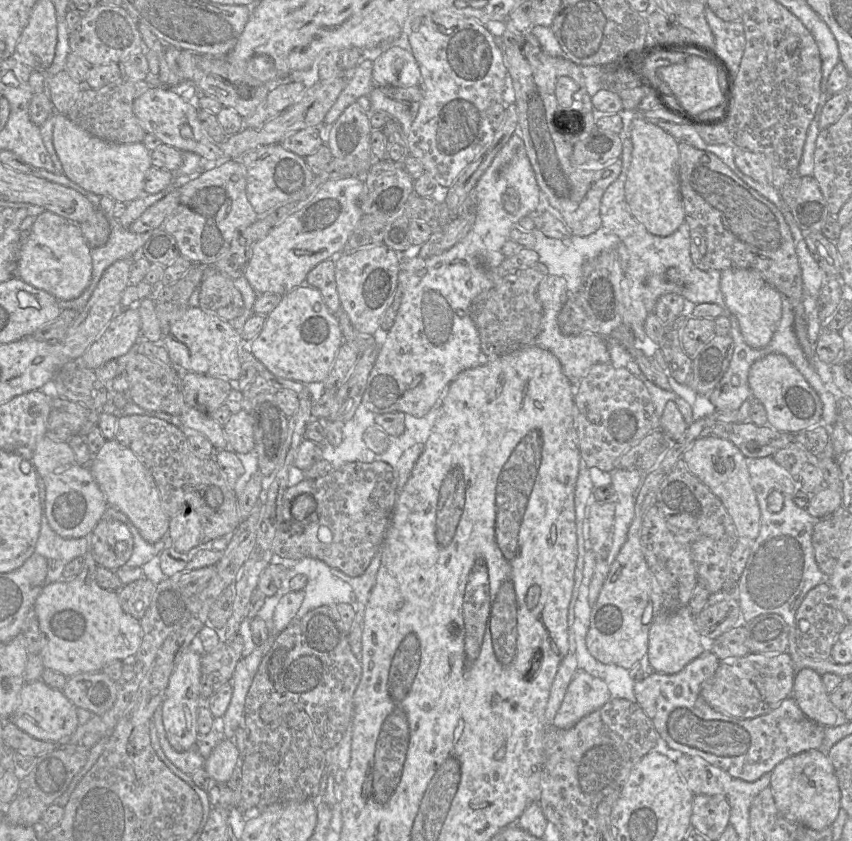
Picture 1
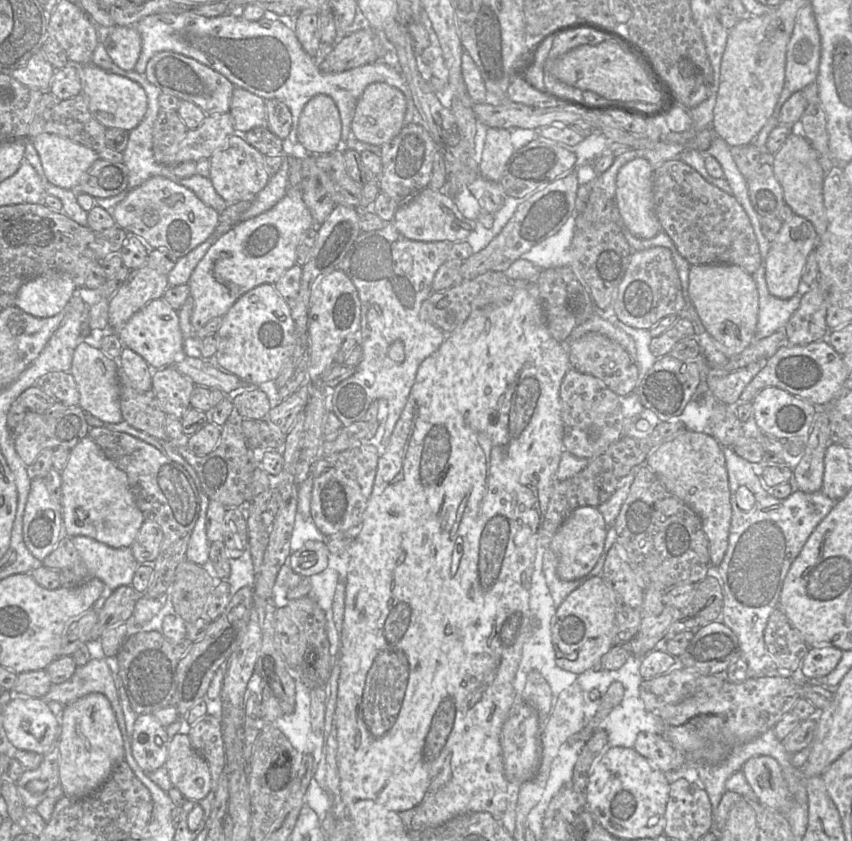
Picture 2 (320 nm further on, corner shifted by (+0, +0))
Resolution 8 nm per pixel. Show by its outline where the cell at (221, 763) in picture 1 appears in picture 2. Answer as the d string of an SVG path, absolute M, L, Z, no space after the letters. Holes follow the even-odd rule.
M176 734L171 737L164 767L168 771L173 788L177 788L186 799L199 801L211 791L212 780L208 763L193 749L188 735Z

